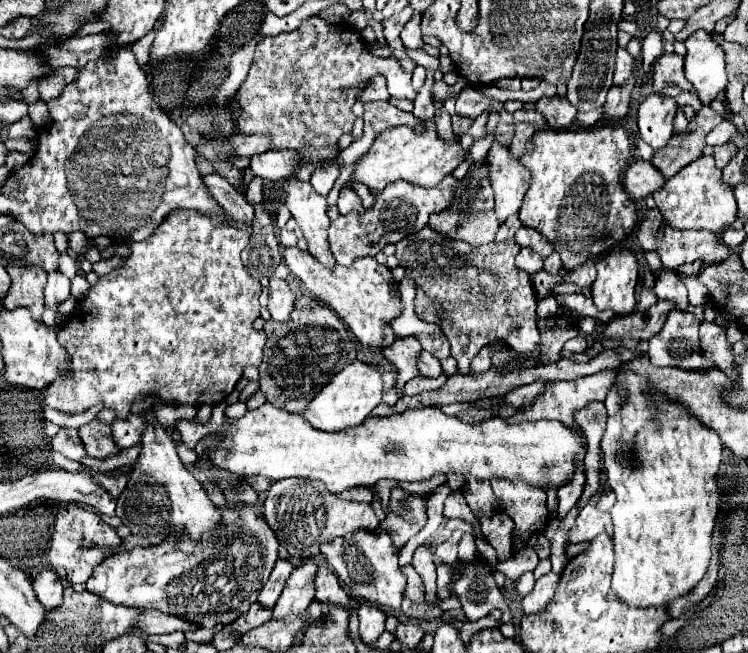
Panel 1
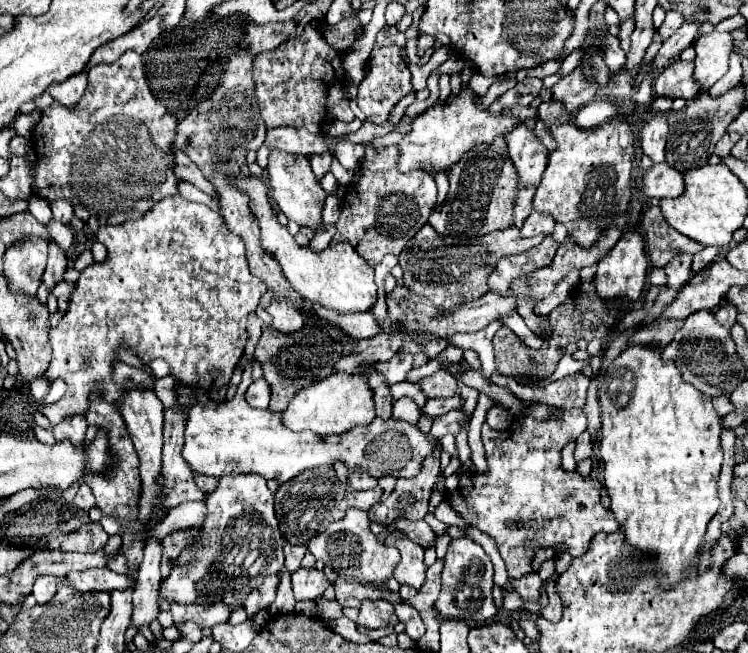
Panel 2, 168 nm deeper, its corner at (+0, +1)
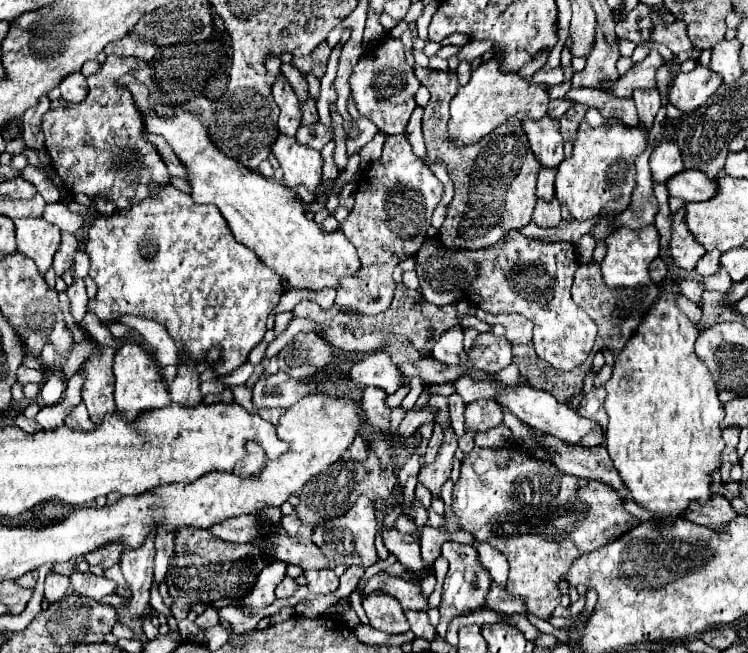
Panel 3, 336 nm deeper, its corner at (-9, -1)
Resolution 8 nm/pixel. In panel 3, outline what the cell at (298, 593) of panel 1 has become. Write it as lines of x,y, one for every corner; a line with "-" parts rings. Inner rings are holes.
306,570
304,578
308,580
308,590
312,594
326,594
338,588
338,576
334,570

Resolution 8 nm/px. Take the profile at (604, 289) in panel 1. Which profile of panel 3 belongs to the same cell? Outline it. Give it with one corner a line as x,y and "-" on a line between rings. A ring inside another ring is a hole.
654,224
642,228
642,230
630,230
630,228
614,228
610,232
610,236
606,238
608,242
608,250
606,250
606,256
600,264
602,268
602,276
604,276
604,282
610,286
610,288
616,288
616,286
638,286
638,284
644,284
644,282
650,282
650,276
648,276
648,264
658,256
658,250
660,250
660,236
658,236
658,230

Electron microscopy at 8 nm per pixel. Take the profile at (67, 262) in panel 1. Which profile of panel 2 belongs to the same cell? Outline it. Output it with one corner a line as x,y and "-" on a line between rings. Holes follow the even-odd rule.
53,220
53,222
47,224
47,230
49,230
49,236
59,244
59,248
63,248
63,252
67,252
71,248
71,244
73,244
73,232
65,224

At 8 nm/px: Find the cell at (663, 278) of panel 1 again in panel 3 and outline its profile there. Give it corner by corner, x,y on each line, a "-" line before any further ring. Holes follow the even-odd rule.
684,206
674,214
672,222
672,242
670,242
670,256
674,264
684,272
694,272
696,262
704,256
704,248
692,238
688,226
684,226

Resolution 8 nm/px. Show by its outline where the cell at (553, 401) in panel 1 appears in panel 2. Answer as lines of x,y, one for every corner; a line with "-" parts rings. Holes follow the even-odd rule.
525,404
515,422
501,432
483,424
481,440
489,464
485,474
469,476
467,470
459,468
445,480
451,506
467,524
495,540
511,578
537,572
545,560
553,558
553,550
567,550
573,556
581,556
597,532
615,532
619,528
611,510
599,502
601,482
561,468
559,452
563,446
587,430
583,408
551,406
547,420
535,420
529,410
531,406
-
557,478
559,482
553,482

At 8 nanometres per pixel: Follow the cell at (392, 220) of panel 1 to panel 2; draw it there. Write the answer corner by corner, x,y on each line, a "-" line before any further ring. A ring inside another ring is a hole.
381,148
377,156
369,160
363,170
359,184
355,186
355,196
343,200
341,216
335,224
337,232
331,244
347,240
371,266
379,264
385,254
399,254
405,244
427,224
429,214
437,204
437,186
433,176
421,170
409,176
395,168
397,148

